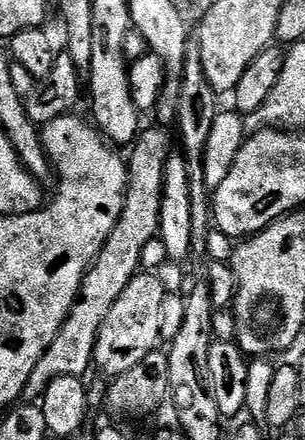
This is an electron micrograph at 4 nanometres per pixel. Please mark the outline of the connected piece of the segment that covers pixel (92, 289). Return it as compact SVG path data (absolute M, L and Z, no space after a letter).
M141 129L130 153L132 155L127 155L126 158L128 184L124 191L120 215L117 216L108 239L104 241L103 248L88 267L84 282L80 285L80 293L60 325L60 331L56 333L52 343L38 360L34 372L30 372L30 380L24 386L24 394L29 399L40 400L47 386L56 377L80 378L88 368L90 370L93 367L92 353L94 344L98 340L98 332L102 328L102 320L110 316L110 308L114 308L114 300L118 300L126 284L141 269L142 248L147 241L157 237L160 229L160 200L164 190L164 165L170 157L167 132Z

